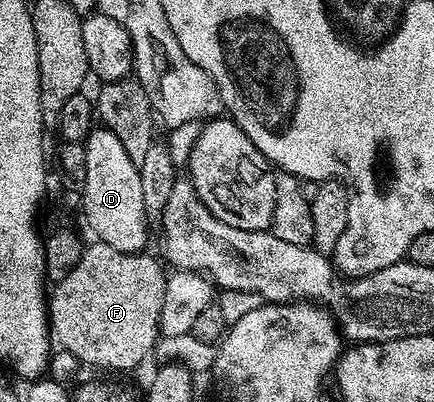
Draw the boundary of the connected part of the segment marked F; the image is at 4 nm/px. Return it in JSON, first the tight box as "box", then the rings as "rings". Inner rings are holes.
{"box":[47,242,167,368],"rings":[[[93,242],[86,247],[75,270],[71,270],[63,282],[52,285],[47,300],[52,339],[56,343],[58,340],[61,343],[58,345],[82,365],[90,364],[93,368],[133,368],[145,359],[150,359],[161,330],[159,314],[163,310],[167,272],[161,269],[160,259],[157,261],[149,255],[145,252],[115,250],[115,246]]]}

